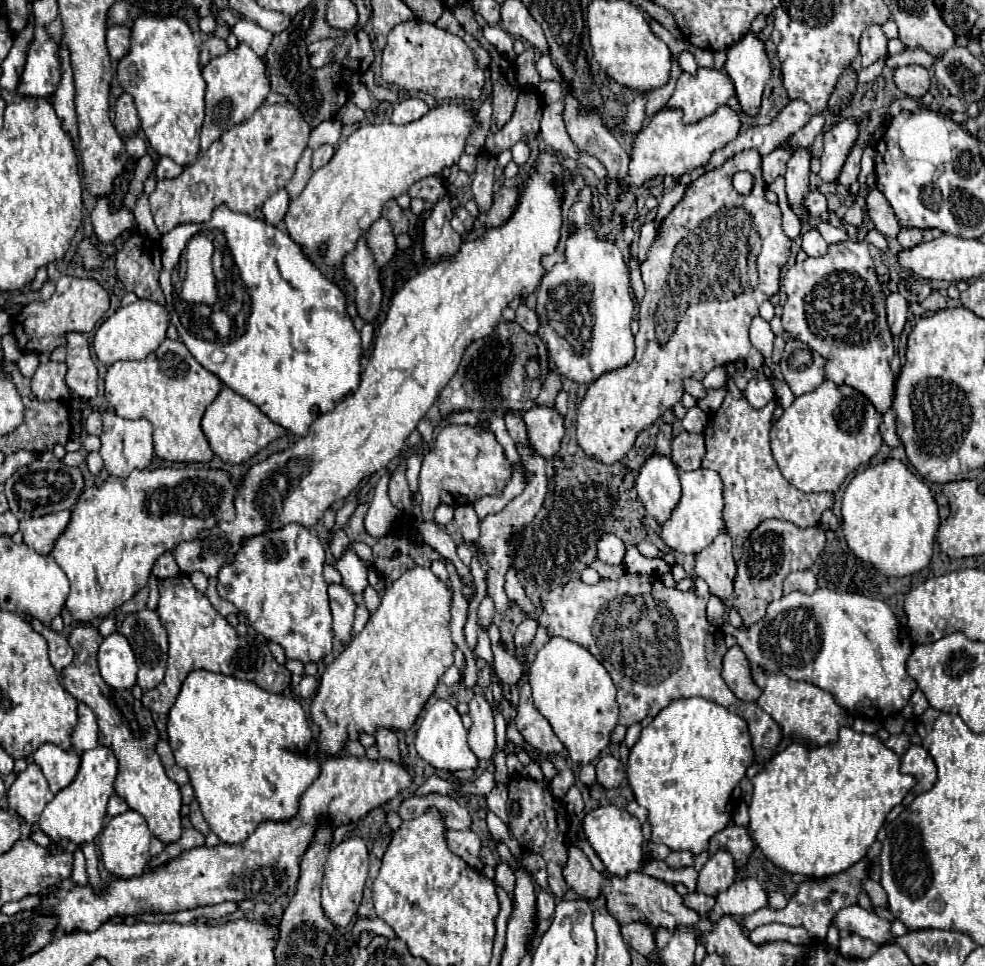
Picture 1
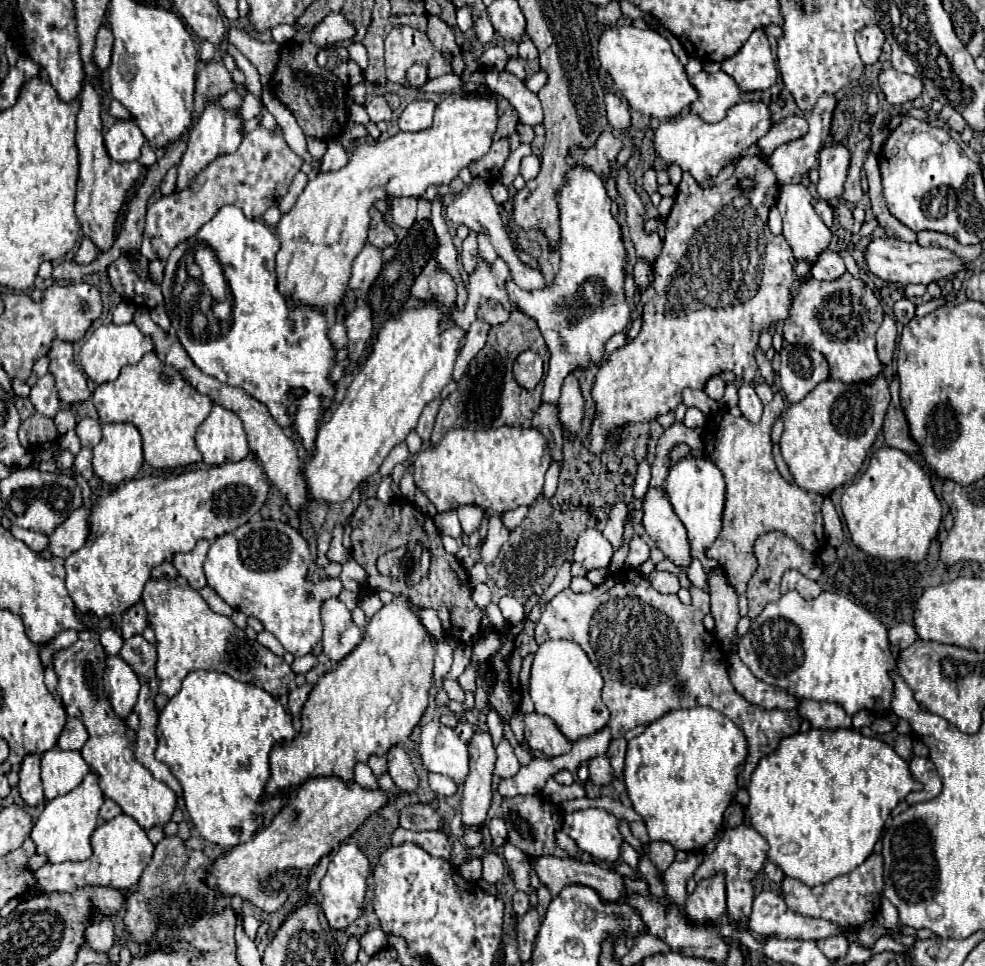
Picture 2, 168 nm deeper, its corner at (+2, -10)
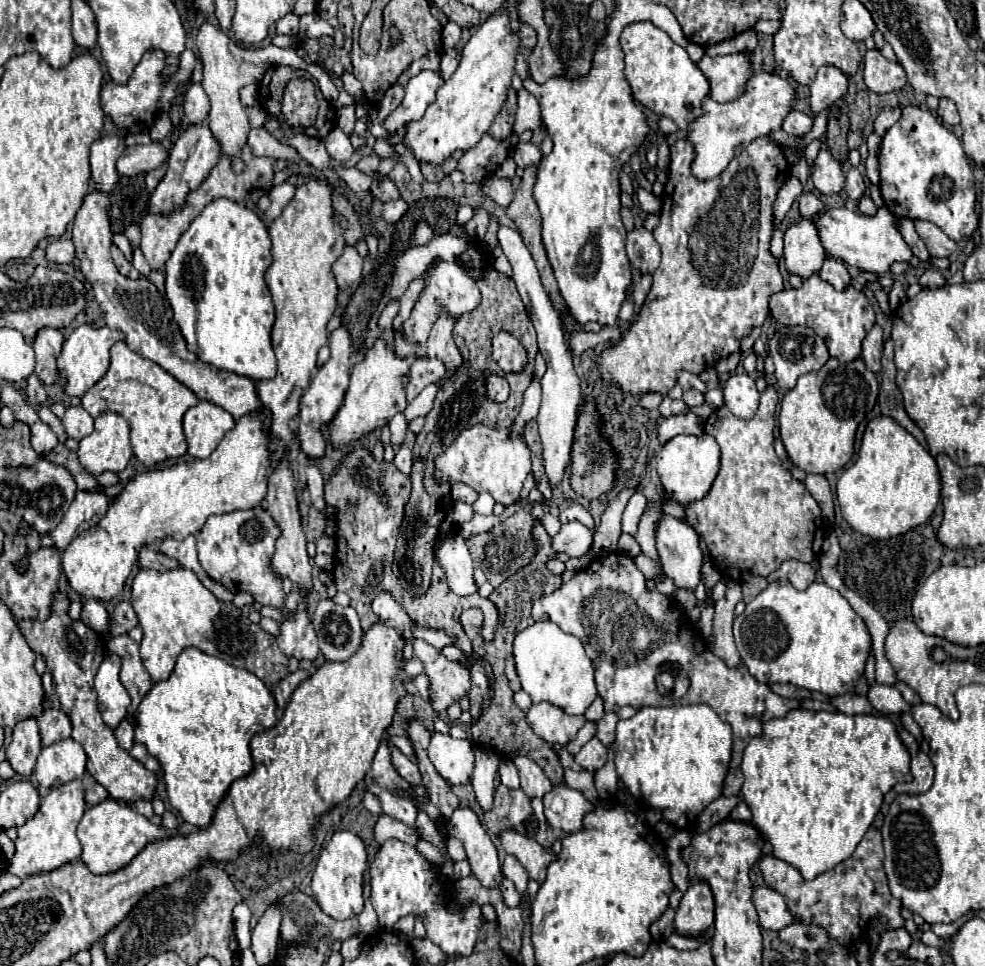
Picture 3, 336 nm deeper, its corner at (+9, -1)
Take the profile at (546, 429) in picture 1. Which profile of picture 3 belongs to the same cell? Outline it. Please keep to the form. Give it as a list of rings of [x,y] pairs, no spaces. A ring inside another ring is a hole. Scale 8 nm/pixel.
[[[477,425],[465,429],[437,459],[435,459],[437,479],[449,479],[451,483],[463,481],[469,483],[475,491],[489,491],[493,499],[501,505],[511,505],[519,499],[523,481],[531,471],[529,447],[521,437],[509,439],[507,429],[491,429]]]

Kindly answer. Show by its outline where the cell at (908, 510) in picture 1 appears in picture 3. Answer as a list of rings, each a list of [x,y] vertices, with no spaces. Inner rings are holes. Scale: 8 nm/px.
[[[875,417],[867,423],[859,459],[843,471],[837,499],[843,519],[859,533],[873,539],[899,537],[927,523],[939,503],[941,475],[935,459],[893,417]]]

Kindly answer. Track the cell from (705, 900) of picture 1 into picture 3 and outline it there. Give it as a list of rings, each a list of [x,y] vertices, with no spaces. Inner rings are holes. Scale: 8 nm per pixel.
[[[755,887],[753,889],[753,905],[757,909],[759,915],[759,923],[763,929],[771,929],[771,931],[779,931],[789,923],[795,923],[797,919],[793,919],[793,915],[789,915],[789,909],[785,907],[785,899],[769,889],[769,887]]]

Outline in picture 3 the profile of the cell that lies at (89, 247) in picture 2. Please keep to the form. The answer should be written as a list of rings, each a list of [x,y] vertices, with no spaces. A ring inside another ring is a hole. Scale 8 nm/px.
[[[71,239],[51,241],[45,249],[45,259],[51,263],[69,263],[75,257],[75,247]]]

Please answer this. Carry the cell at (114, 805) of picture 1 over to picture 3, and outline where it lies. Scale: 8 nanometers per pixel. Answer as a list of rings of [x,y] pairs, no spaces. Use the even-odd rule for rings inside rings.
[[[95,781],[85,787],[85,801],[87,801],[89,807],[91,807],[91,805],[97,805],[97,803],[101,803],[101,801],[105,801],[107,795],[109,795],[107,789],[101,787],[101,785],[95,783]]]

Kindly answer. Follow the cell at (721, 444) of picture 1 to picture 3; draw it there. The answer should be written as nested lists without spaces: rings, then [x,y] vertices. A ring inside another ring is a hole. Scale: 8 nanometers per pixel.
[[[769,385],[761,393],[761,405],[753,419],[737,419],[727,407],[721,407],[703,423],[703,429],[723,445],[721,469],[709,493],[685,505],[685,523],[703,537],[721,577],[737,583],[755,575],[767,577],[787,559],[811,563],[819,557],[823,545],[817,501],[801,481],[785,471],[775,455],[777,401],[777,391]]]

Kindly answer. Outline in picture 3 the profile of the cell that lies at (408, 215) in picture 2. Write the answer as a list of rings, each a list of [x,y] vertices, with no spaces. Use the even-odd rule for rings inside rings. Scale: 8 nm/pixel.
[[[383,177],[381,181],[377,181],[373,187],[371,187],[373,195],[381,201],[391,201],[391,199],[399,199],[399,189],[395,187],[395,183],[389,179],[389,177]]]

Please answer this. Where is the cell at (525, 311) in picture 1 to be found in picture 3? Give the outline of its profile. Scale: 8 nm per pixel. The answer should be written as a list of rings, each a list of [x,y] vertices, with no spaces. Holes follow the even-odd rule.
[[[415,359],[409,367],[411,379],[407,385],[407,401],[411,403],[423,387],[435,383],[437,379],[441,379],[445,375],[445,367],[439,359]]]

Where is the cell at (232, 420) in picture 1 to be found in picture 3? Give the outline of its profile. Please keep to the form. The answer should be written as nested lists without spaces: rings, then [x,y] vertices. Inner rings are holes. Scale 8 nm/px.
[[[199,401],[183,417],[183,431],[187,439],[187,453],[195,459],[209,457],[223,435],[233,429],[235,419],[219,405]]]

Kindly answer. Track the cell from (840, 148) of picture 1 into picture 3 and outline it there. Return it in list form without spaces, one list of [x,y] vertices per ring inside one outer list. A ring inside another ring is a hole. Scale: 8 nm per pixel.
[[[821,147],[815,167],[811,169],[811,181],[815,189],[823,195],[835,195],[841,193],[845,187],[845,173],[841,163],[831,155],[827,147]]]

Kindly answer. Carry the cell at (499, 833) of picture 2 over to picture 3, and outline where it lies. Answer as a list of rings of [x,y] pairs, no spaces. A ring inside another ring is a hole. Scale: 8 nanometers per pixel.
[[[477,749],[475,753],[475,771],[471,777],[471,785],[475,789],[479,805],[487,811],[493,803],[493,791],[495,791],[495,775],[501,759],[493,755],[493,751]]]

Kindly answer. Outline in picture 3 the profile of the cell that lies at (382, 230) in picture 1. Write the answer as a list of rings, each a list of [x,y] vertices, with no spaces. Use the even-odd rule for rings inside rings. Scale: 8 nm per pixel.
[[[345,247],[343,255],[333,263],[333,275],[335,281],[339,285],[339,289],[347,289],[349,285],[357,283],[361,277],[361,269],[363,269],[363,259],[359,257],[359,253],[353,247]]]

